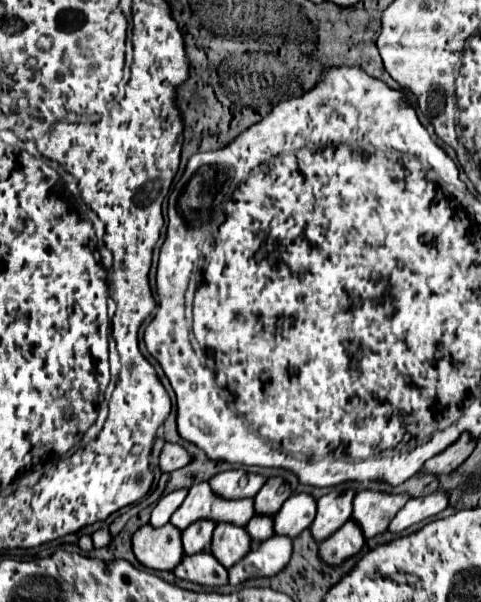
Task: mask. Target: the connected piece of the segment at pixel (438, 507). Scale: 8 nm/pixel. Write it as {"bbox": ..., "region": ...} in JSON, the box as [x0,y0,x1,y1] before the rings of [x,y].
{"bbox":[389,490,449,534],"region":[[[443,490],[431,492],[427,496],[411,498],[405,504],[405,508],[393,518],[393,522],[389,524],[389,530],[399,534],[399,532],[403,532],[405,528],[409,528],[409,526],[413,526],[417,522],[443,512],[447,506],[449,506],[449,492],[443,492]]]}

